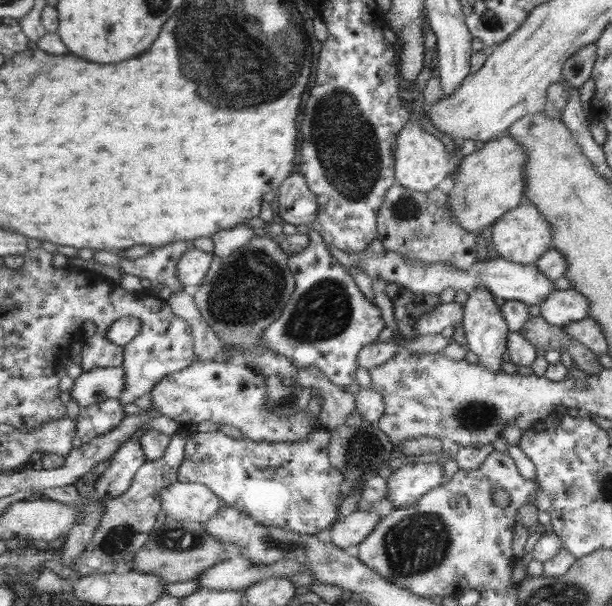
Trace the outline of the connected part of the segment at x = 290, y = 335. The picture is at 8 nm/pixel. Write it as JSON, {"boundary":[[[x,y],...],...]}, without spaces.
{"boundary":[[[314,229],[310,232],[310,238],[310,246],[302,251],[302,254],[296,253],[289,258],[290,269],[297,280],[297,288],[280,320],[274,322],[264,333],[263,342],[265,346],[290,358],[296,368],[318,367],[324,371],[330,382],[343,387],[356,383],[356,370],[360,370],[359,350],[374,343],[386,324],[380,318],[380,308],[362,296],[347,270],[330,255],[321,234]]]}

